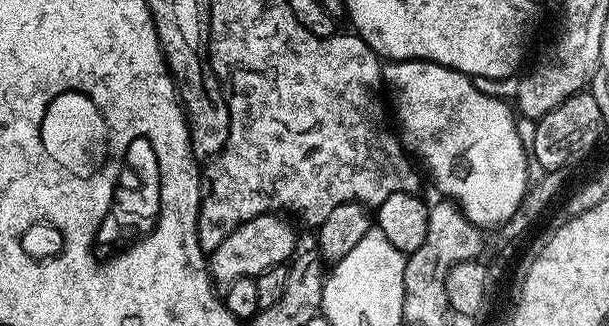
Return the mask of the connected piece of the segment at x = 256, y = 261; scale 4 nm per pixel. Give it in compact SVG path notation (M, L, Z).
M279 213L253 217L237 225L237 229L233 229L233 233L229 233L229 237L225 237L225 241L221 241L221 245L210 252L209 270L216 288L225 289L246 275L254 277L265 273L265 269L286 264L296 254L296 224L290 218L283 218L287 217Z

